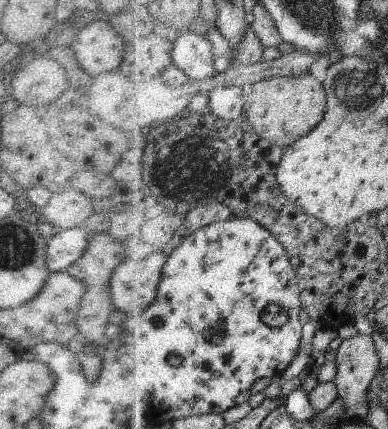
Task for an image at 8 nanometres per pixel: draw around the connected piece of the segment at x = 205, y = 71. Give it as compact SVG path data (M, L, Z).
M184 32L179 39L174 38L174 40L175 45L169 50L170 59L177 67L183 69L190 79L209 79L218 73L215 69L213 43L209 38L205 39L203 34Z

